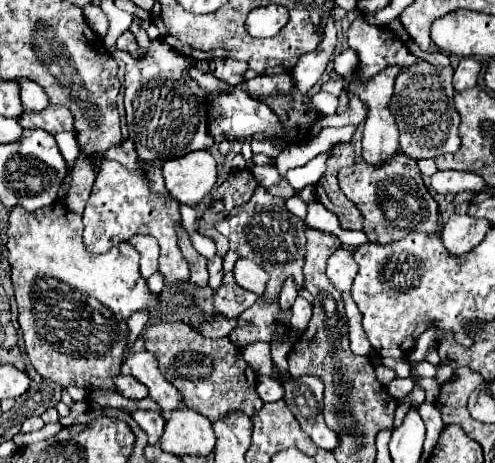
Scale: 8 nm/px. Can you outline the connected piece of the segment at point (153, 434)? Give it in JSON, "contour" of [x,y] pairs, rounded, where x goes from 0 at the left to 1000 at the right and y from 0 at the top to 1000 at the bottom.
{"contour":[[[275,886],[275,890],[267,890],[267,903],[299,937],[299,955],[319,959],[323,937],[331,929],[331,903],[327,903],[327,894],[323,890],[303,890],[303,886]]]}

